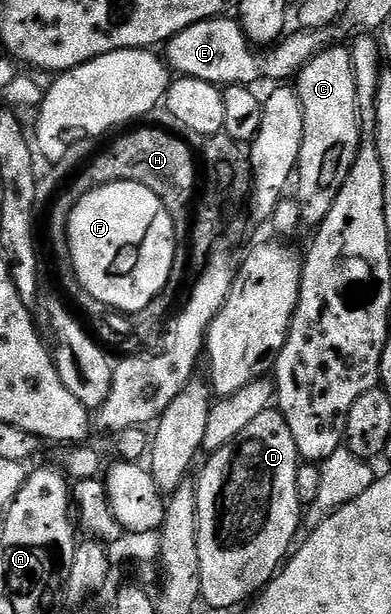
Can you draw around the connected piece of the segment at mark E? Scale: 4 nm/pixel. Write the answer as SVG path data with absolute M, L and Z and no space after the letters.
M220 17L217 19L206 19L197 21L197 25L189 25L189 29L181 29L172 39L168 39L165 44L165 62L176 76L189 79L200 79L209 81L216 85L255 85L258 79L279 79L275 81L291 81L298 76L299 70L309 62L314 55L332 46L332 32L326 31L305 31L296 30L296 35L288 34L267 49L256 49L247 39L247 34L243 31L243 26L239 24L238 18Z

